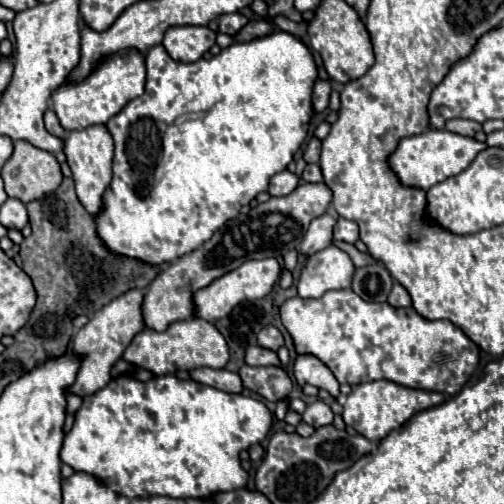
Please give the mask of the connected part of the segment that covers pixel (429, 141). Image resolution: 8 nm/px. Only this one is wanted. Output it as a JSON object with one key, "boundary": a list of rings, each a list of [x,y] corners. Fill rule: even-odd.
{"boundary":[[[426,130],[418,136],[402,138],[398,142],[398,148],[390,154],[388,164],[396,172],[398,182],[402,186],[428,190],[430,186],[444,182],[450,176],[460,174],[476,158],[476,154],[482,152],[484,148],[486,148],[486,144],[476,142],[474,138],[452,134],[452,132],[446,132],[446,130]]]}

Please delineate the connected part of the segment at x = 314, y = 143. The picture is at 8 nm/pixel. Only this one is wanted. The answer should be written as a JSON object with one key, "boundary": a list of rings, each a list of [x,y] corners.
{"boundary":[[[312,138],[304,150],[304,160],[306,162],[318,162],[320,160],[320,140]]]}

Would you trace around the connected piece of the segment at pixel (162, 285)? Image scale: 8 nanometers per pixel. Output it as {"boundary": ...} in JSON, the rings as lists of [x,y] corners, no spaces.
{"boundary":[[[304,182],[290,196],[270,198],[268,202],[262,202],[256,208],[252,208],[246,216],[240,214],[238,218],[228,220],[206,244],[172,262],[148,286],[142,300],[142,320],[146,328],[154,328],[156,332],[162,332],[162,328],[166,328],[166,324],[172,324],[174,320],[190,320],[194,314],[194,306],[192,306],[194,292],[208,286],[212,280],[220,278],[222,274],[238,268],[244,260],[268,258],[268,256],[282,260],[286,250],[300,246],[302,236],[306,234],[310,222],[316,216],[326,214],[330,202],[332,202],[332,192],[324,182],[322,184]]]}

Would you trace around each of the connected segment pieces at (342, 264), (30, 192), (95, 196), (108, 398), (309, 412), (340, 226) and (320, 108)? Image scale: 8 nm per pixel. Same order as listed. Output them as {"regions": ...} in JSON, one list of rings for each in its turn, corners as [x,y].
{"regions":[[[[332,244],[306,260],[298,282],[298,296],[318,298],[328,290],[350,288],[354,270],[350,256]]],[[[18,140],[18,142],[14,142],[14,154],[2,168],[2,180],[4,180],[6,194],[10,198],[18,198],[20,202],[28,204],[32,200],[42,198],[44,194],[54,192],[54,188],[62,182],[62,172],[60,172],[60,164],[56,162],[54,154],[50,154],[46,150],[38,150],[36,146],[30,146],[26,140]]],[[[90,126],[84,130],[74,130],[68,134],[64,142],[64,154],[68,158],[68,166],[72,170],[72,178],[76,184],[76,194],[80,204],[90,212],[94,218],[104,208],[104,192],[112,180],[112,154],[114,154],[114,142],[112,136],[104,126]]],[[[118,376],[96,394],[82,400],[80,410],[74,414],[74,426],[64,438],[60,458],[74,470],[94,476],[106,488],[128,498],[208,498],[214,492],[228,492],[246,486],[248,472],[242,472],[238,454],[264,440],[270,426],[272,414],[264,402],[244,394],[228,394],[176,376],[154,376],[146,382]]],[[[316,400],[316,402],[312,402],[312,404],[308,404],[308,406],[306,406],[306,410],[304,410],[302,418],[304,418],[304,422],[308,422],[310,426],[320,428],[320,426],[332,424],[334,414],[332,414],[330,406],[326,406],[322,400]]],[[[338,218],[334,226],[334,240],[344,240],[354,244],[358,240],[358,224],[346,218]]],[[[316,80],[316,84],[314,84],[314,96],[312,96],[312,108],[314,108],[314,112],[324,112],[328,108],[328,98],[330,98],[330,82]]]]}

